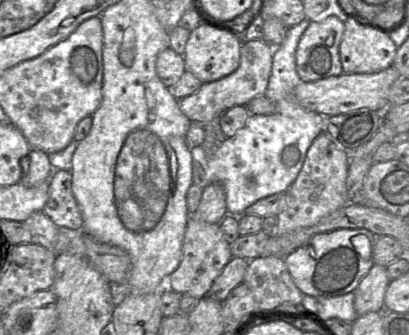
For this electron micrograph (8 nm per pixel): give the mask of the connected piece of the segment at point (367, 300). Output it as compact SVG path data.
M374 264L354 291L357 317L370 312L387 311L384 307L386 289L390 283L387 269Z

